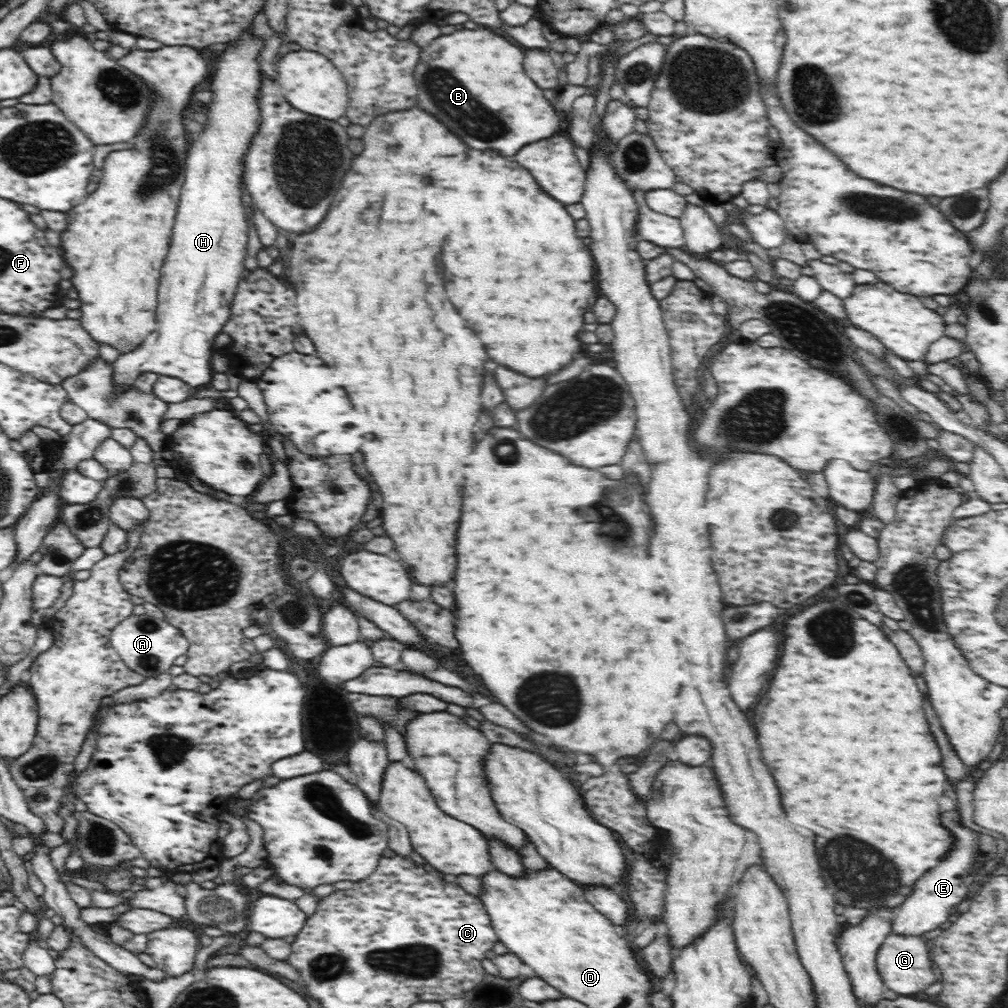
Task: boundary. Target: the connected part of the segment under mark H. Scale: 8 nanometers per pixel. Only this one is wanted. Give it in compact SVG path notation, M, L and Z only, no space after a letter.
M254 28L246 30L230 48L222 52L216 62L216 70L210 82L212 102L206 110L208 122L204 130L190 142L185 162L185 180L182 184L182 196L178 202L178 216L174 224L172 244L168 258L162 266L162 278L157 290L157 309L155 310L154 332L144 343L132 352L119 355L113 362L111 373L113 398L121 398L134 385L137 377L145 372L171 376L182 380L191 387L208 385L214 372L211 370L211 358L214 349L214 337L222 332L223 324L228 320L231 301L234 300L238 283L243 278L244 258L248 246L248 222L242 200L242 174L245 174L245 156L252 146L253 137L260 130L262 113L260 105L262 80L260 58L264 50L264 40L254 36Z

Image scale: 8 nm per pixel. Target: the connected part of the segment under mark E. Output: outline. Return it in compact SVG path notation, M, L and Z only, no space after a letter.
M958 807L942 814L942 824L952 831L954 848L914 884L912 894L900 904L898 914L891 920L894 935L921 936L925 932L935 930L953 916L957 906L965 897L971 895L974 889L973 873L977 870L973 867L979 862L979 834L962 824Z

